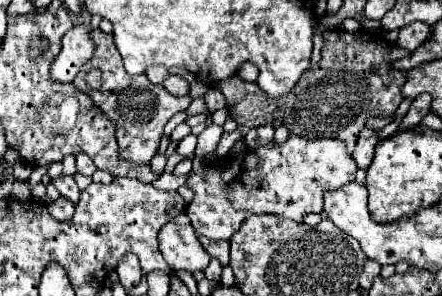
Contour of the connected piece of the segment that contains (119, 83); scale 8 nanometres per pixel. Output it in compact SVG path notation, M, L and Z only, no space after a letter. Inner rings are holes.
M94 29L90 33L90 37L96 45L96 51L94 51L94 57L90 59L90 63L86 63L82 67L82 71L76 75L74 85L78 87L78 91L90 95L90 99L96 101L96 105L108 115L108 119L114 121L120 157L126 161L132 161L132 163L150 163L150 159L158 151L158 143L162 139L164 125L168 123L168 119L172 115L186 111L192 99L188 95L176 97L170 91L166 91L162 85L152 85L146 75L136 75L136 77L126 75L122 57L118 55L118 49L114 47L114 39L110 33ZM92 67L102 71L102 91L94 91L84 83L84 75Z

